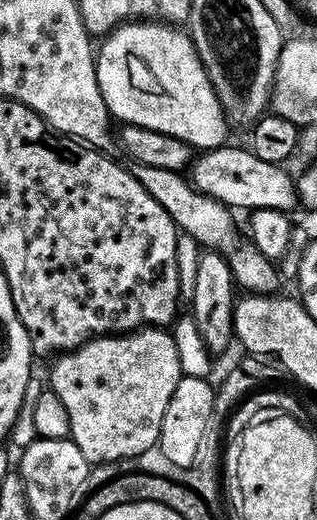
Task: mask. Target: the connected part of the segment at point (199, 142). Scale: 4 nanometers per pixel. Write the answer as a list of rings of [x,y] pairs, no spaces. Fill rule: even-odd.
[[[132,21],[119,24],[100,43],[103,44],[98,44],[95,61],[97,85],[107,110],[120,124],[132,123],[157,133],[169,133],[169,137],[185,141],[192,149],[221,147],[228,142],[227,115],[186,30],[166,21]]]

